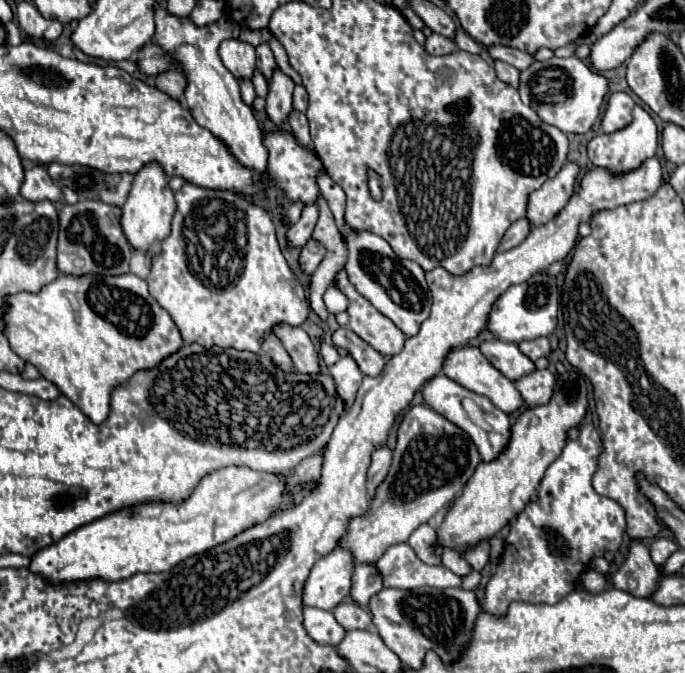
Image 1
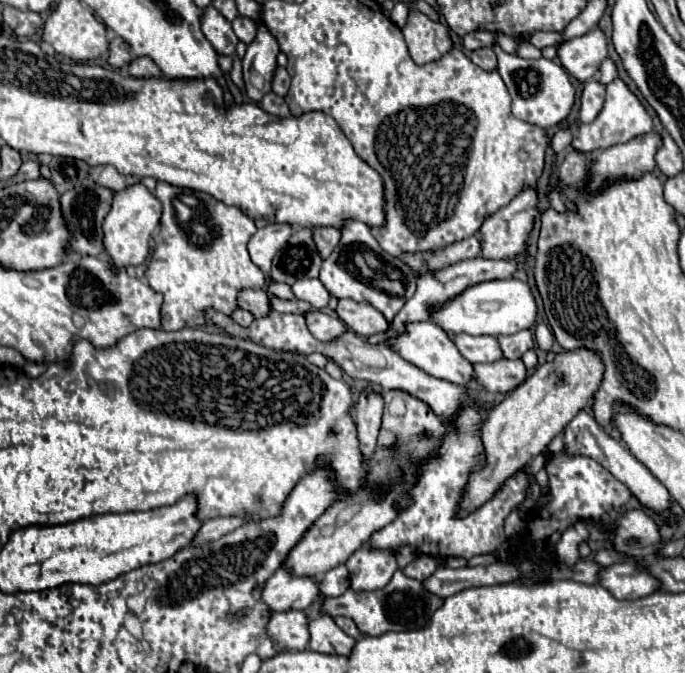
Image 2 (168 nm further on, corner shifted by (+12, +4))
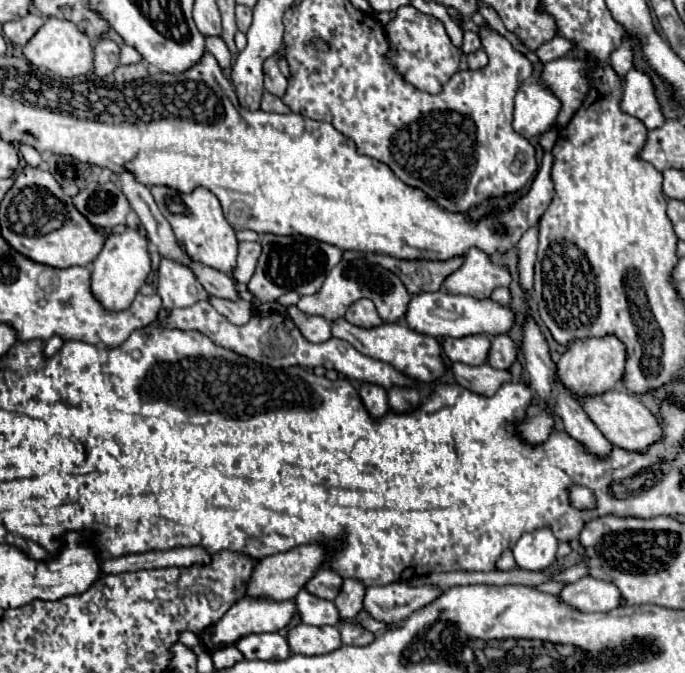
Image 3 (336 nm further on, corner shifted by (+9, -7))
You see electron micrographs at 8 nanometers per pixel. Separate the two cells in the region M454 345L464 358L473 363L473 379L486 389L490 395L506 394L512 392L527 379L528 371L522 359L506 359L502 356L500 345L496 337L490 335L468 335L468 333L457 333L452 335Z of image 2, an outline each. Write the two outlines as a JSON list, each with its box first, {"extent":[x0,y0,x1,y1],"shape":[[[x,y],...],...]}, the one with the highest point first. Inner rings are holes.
[{"extent":[452,333,502,363],"shape":[[[457,333],[452,335],[454,345],[470,363],[494,363],[502,359],[502,351],[496,337],[490,335],[468,335]]]},{"extent":[473,358,527,395],"shape":[[[502,358],[494,363],[474,363],[473,379],[490,395],[512,392],[527,379],[522,359]]]}]

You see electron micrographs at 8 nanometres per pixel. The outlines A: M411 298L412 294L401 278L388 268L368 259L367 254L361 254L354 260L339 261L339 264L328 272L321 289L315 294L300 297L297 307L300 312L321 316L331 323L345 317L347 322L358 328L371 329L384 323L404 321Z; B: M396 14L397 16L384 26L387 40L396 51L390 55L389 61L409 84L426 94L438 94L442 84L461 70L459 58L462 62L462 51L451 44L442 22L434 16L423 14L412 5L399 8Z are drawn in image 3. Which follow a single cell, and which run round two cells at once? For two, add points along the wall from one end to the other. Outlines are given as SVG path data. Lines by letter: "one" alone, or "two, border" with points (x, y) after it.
A: two, border (344, 316), (356, 301), (367, 298), (384, 322)
B: one

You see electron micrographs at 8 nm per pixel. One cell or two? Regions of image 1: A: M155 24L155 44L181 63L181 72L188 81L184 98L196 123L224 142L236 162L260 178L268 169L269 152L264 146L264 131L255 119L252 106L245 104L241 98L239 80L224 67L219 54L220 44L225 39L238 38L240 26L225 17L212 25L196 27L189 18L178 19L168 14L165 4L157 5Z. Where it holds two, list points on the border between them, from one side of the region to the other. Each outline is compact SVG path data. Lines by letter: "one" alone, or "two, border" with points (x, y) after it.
A: one

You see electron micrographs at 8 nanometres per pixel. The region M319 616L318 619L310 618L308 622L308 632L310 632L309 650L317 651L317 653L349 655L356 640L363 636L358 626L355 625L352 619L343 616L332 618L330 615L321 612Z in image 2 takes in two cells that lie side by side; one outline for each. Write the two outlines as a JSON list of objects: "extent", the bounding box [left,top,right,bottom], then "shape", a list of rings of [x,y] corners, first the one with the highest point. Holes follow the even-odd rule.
[{"extent":[308,613,356,655],"shape":[[[319,613],[318,619],[310,618],[308,632],[310,632],[309,650],[317,653],[349,655],[356,640],[346,635],[330,615]]]},{"extent":[334,616,363,640],"shape":[[[339,616],[334,618],[334,622],[336,622],[336,625],[338,625],[346,635],[350,635],[350,637],[353,637],[355,640],[358,640],[359,637],[363,636],[363,633],[360,633],[358,626],[355,625],[352,619]]]}]

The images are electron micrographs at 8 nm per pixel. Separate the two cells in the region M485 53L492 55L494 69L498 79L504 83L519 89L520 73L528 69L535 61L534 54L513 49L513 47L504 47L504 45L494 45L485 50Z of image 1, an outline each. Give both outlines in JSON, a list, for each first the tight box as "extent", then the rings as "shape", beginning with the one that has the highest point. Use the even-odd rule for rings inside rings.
[{"extent":[485,45,535,72],"shape":[[[494,45],[485,50],[485,53],[492,55],[492,61],[502,61],[516,67],[518,71],[522,72],[528,69],[535,61],[534,54],[522,51],[520,49],[513,49],[513,47],[504,47],[504,45]]]},{"extent":[493,60,521,90],"shape":[[[495,60],[493,63],[498,79],[518,90],[521,72],[516,67],[502,61]]]}]

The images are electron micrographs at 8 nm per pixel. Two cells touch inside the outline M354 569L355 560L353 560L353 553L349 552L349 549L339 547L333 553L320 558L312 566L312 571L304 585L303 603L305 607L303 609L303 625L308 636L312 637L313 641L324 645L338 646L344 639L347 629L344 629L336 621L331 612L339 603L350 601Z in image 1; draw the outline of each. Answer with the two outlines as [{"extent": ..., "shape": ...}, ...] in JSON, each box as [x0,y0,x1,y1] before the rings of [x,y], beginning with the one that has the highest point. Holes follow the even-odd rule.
[{"extent":[304,547,355,612],"shape":[[[337,547],[333,553],[320,558],[312,566],[312,571],[305,582],[304,605],[332,612],[332,609],[335,609],[339,603],[350,601],[354,569],[355,560],[353,560],[353,553],[349,552],[349,549]]]},{"extent":[303,606,347,646],"shape":[[[305,606],[303,616],[303,625],[308,636],[317,643],[338,646],[347,633],[347,629],[336,621],[331,611]]]}]

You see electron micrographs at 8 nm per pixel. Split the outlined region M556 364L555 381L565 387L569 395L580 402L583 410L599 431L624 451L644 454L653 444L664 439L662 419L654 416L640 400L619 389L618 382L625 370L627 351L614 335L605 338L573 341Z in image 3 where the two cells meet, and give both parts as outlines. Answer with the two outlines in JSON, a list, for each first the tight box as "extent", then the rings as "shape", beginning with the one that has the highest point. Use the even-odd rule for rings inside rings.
[{"extent":[555,335,627,403],"shape":[[[610,335],[601,339],[573,341],[560,357],[556,364],[555,381],[565,387],[576,402],[581,403],[584,398],[619,388],[618,382],[623,377],[627,351],[619,338]]]},{"extent":[581,388,664,454],"shape":[[[619,388],[601,395],[584,398],[581,406],[587,416],[597,425],[599,431],[613,444],[613,447],[622,448],[627,452],[644,454],[649,447],[664,439],[662,419],[654,416],[637,397]]]}]

